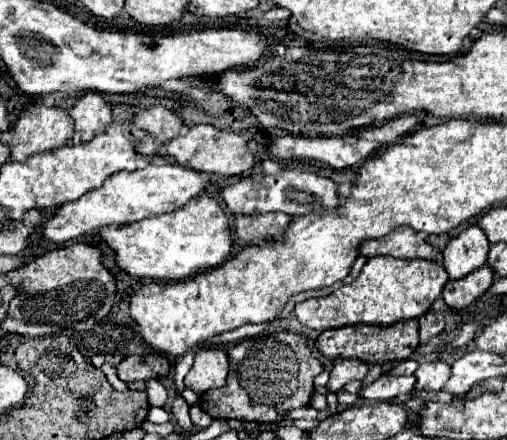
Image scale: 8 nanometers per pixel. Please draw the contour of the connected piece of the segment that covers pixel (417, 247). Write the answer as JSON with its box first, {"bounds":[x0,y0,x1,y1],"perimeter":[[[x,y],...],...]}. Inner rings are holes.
{"bounds":[358,228,438,260],"perimeter":[[[398,228],[378,240],[366,240],[364,244],[360,244],[358,254],[364,258],[394,256],[400,260],[410,260],[410,258],[436,260],[438,250],[420,240],[412,228]]]}

